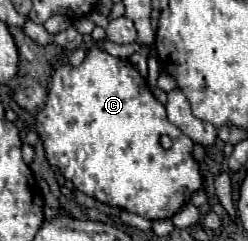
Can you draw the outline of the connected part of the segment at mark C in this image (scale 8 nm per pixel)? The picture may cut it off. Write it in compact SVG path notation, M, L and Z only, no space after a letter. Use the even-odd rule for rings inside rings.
M97 46L87 52L81 66L73 68L65 64L53 72L47 104L37 114L37 132L43 140L47 162L59 168L77 190L147 220L173 218L173 214L177 214L197 190L205 188L201 164L193 160L191 154L195 142L167 120L165 106L157 102L147 82L129 60L109 56ZM161 134L167 134L173 140L171 150L161 148Z

